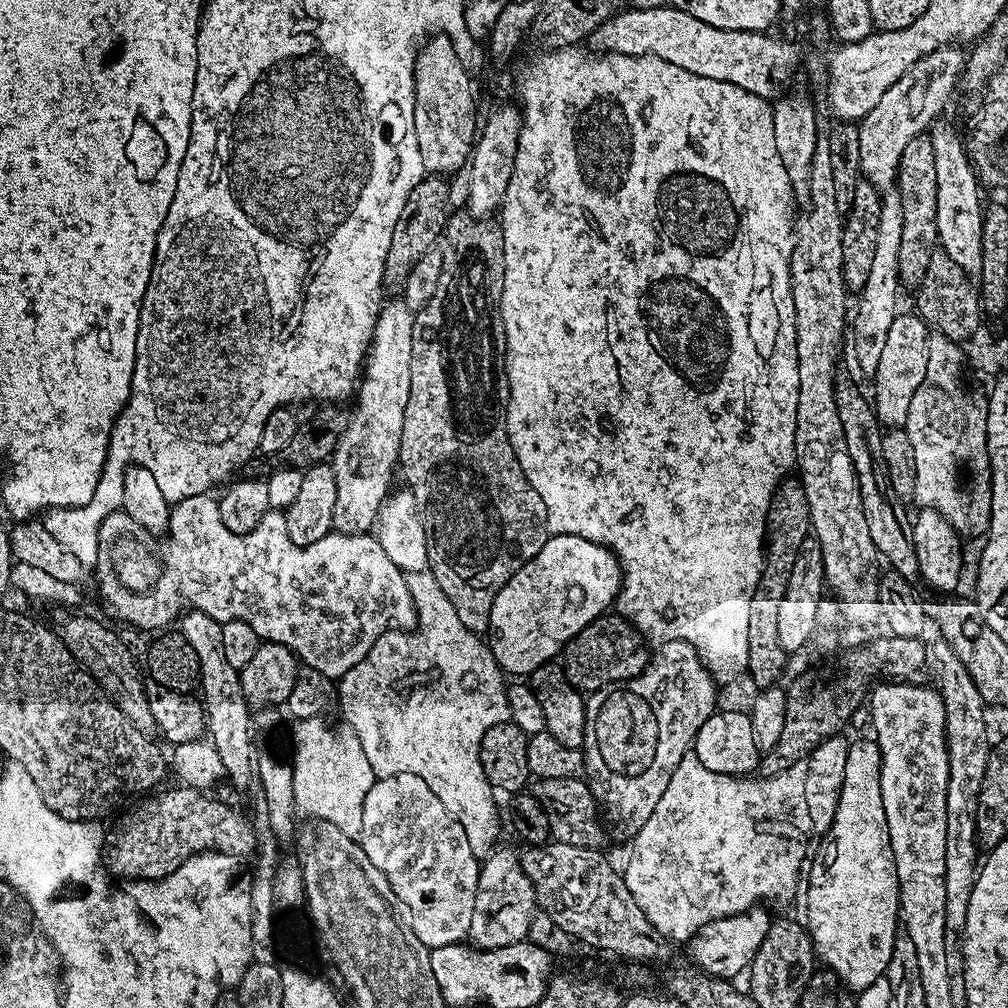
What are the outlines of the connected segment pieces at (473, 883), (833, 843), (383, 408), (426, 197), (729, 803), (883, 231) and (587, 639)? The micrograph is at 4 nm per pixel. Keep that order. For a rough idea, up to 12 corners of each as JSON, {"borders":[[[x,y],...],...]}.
{"borders":[[[418,774],[373,782],[358,839],[429,950],[461,943],[481,861]],[[875,739],[849,743],[806,872],[819,963],[888,971],[900,887]],[[379,309],[330,457],[332,526],[373,531],[410,402],[414,313]],[[432,174],[410,190],[385,281],[403,282],[450,215],[447,179]],[[678,762],[622,875],[669,942],[801,883],[807,763]],[[880,197],[866,286],[850,316],[852,356],[875,377],[902,293],[902,202]],[[605,614],[564,645],[570,686],[591,694],[642,674],[649,645]]]}

